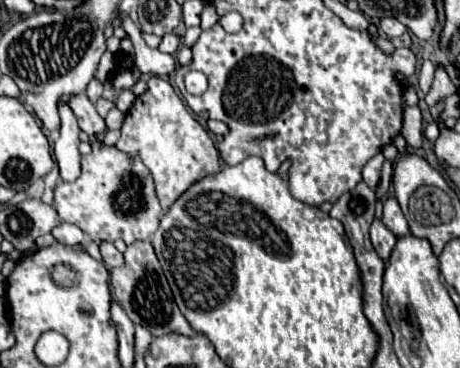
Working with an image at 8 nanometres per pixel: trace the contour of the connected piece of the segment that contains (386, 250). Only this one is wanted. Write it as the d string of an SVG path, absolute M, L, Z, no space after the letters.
M375 219L371 225L371 243L385 263L387 263L387 257L391 255L391 249L395 247L395 241L397 237L379 219Z

